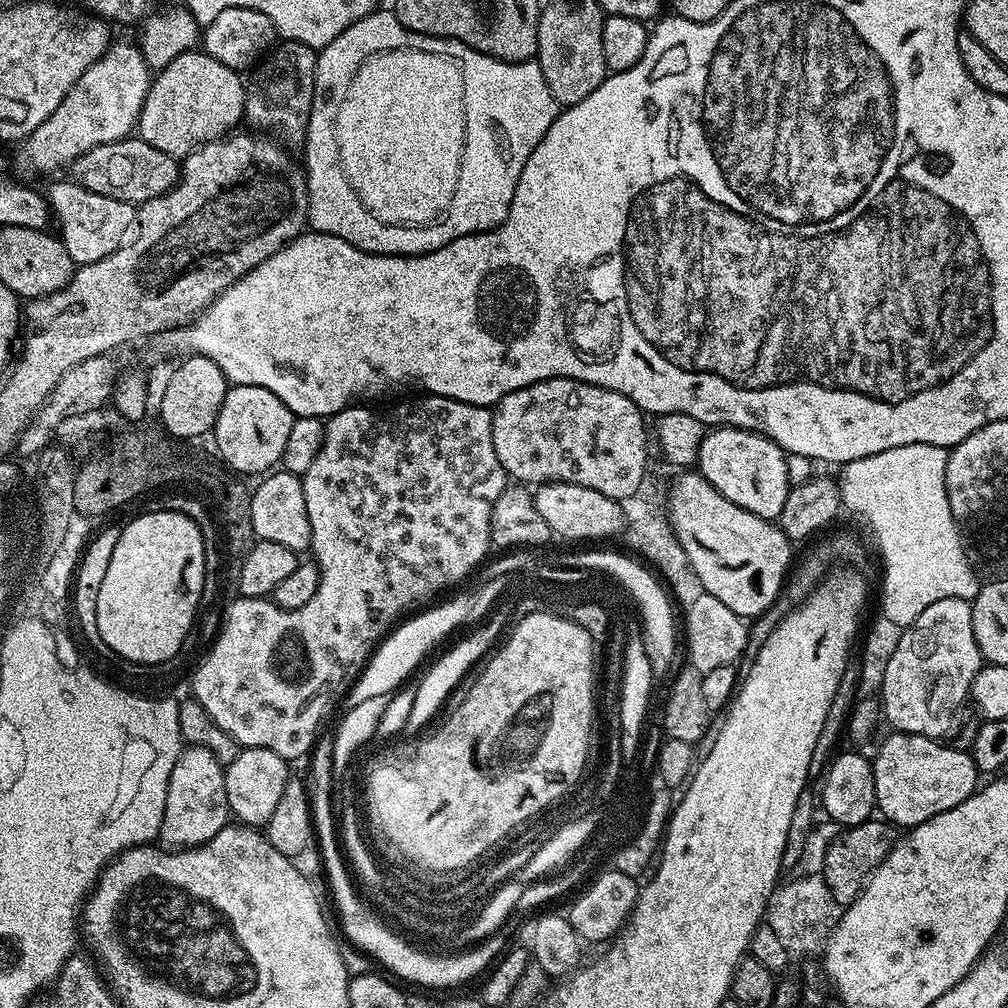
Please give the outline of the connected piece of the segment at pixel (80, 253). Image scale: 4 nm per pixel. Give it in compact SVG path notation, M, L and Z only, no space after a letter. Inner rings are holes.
M68 178L47 188L46 195L56 224L60 226L59 237L78 266L98 262L114 254L114 250L121 248L129 239L138 220L137 205L127 204L118 198L94 194L94 190L86 190Z

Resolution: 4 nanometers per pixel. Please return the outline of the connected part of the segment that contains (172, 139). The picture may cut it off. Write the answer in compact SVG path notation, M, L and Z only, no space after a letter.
M203 50L182 53L165 68L155 73L146 94L146 102L140 111L139 139L154 146L154 150L162 150L162 154L183 158L191 154L194 149L201 148L203 144L209 144L211 140L229 135L239 125L236 123L241 123L245 119L246 101L246 80L239 71L231 69L230 66L224 66L222 62L218 62Z

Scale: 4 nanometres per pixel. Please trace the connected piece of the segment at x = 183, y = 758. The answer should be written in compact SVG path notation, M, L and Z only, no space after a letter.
M188 746L181 751L178 762L174 762L174 770L170 770L170 786L166 786L166 810L159 835L169 849L197 848L199 844L210 842L218 830L229 827L224 769L225 765L220 764L210 750Z

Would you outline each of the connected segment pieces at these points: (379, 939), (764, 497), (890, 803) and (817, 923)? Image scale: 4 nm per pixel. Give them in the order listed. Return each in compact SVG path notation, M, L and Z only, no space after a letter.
M332 860L332 864L322 864L322 872L328 875L328 884L332 887L332 900L336 903L336 912L340 915L338 920L339 931L352 928L352 936L347 939L351 947L365 952L372 960L377 960L382 967L386 968L391 975L396 974L401 981L408 981L426 988L454 988L466 983L474 976L479 977L485 970L491 969L492 965L504 955L509 947L507 931L501 930L494 934L493 940L488 940L484 948L476 948L472 956L456 956L456 960L428 960L428 956L420 956L420 952L412 952L412 948L404 948L396 936L388 936L368 912L364 912L364 904L352 896L352 888L348 888L348 876L344 876L344 868L340 868L340 860Z
M716 426L700 443L696 464L706 482L710 482L710 486L714 486L718 494L730 498L734 506L742 506L742 510L750 510L750 514L760 516L763 520L775 521L782 514L782 506L786 503L790 489L787 459L789 457L784 449L761 432Z
M893 731L891 735L881 742L880 749L872 760L876 806L879 815L887 823L904 830L913 828L916 824L934 818L934 814L942 814L942 810L958 806L958 802L966 802L966 798L970 798L976 791L978 773L972 761L971 751L963 752L930 736L915 736L909 732L898 731Z
M815 871L794 874L779 881L768 899L764 920L780 939L782 946L796 956L819 953L836 928L841 911L841 905L826 886L823 873Z

